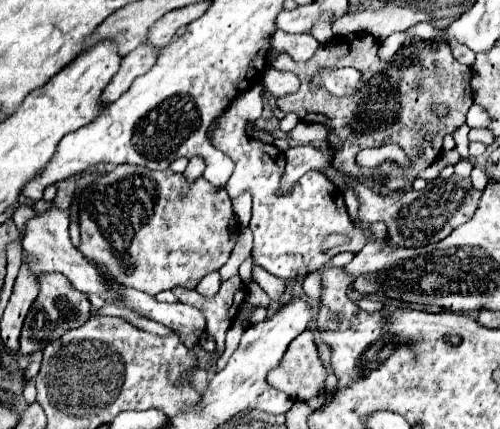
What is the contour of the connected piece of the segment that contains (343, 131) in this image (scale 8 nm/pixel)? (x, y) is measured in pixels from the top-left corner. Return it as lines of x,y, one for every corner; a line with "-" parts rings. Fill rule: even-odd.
358,32
322,44
306,62
294,62
288,54
280,54
272,62
276,70
296,72
302,82
296,94
278,100
278,108
282,112
296,112
304,122
326,124
332,130
332,142
340,142
340,138
344,138
344,146
332,160
332,168
348,178
358,176
358,166
354,164
358,150
384,146
390,142
400,144
410,158
416,158
416,154
420,156
422,152
420,162
424,162
426,168
440,154
442,138
466,122
466,112
474,102
470,88
472,68
460,64
452,56
452,48
448,44
440,42
440,46
420,46
420,54
416,54
416,58
412,58
412,62
402,70
396,68
394,60
382,64
376,50
378,42
370,34
-
328,66
354,66
368,74
368,82
360,88
360,94
356,94
356,98
334,98
326,92
326,88
310,86
314,74
-
438,104
448,106
446,116
432,112
432,106

